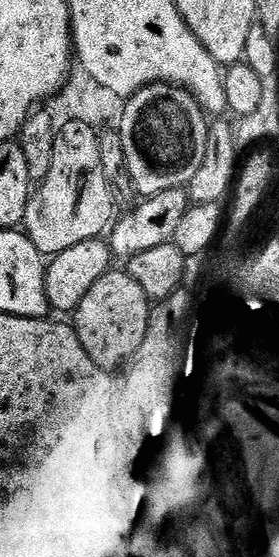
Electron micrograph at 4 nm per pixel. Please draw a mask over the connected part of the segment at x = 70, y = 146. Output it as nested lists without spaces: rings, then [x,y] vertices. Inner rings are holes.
[[[66,122],[55,134],[50,167],[29,196],[22,222],[23,232],[41,255],[55,255],[66,247],[99,238],[114,217],[114,206],[102,176],[97,130],[87,123]]]

